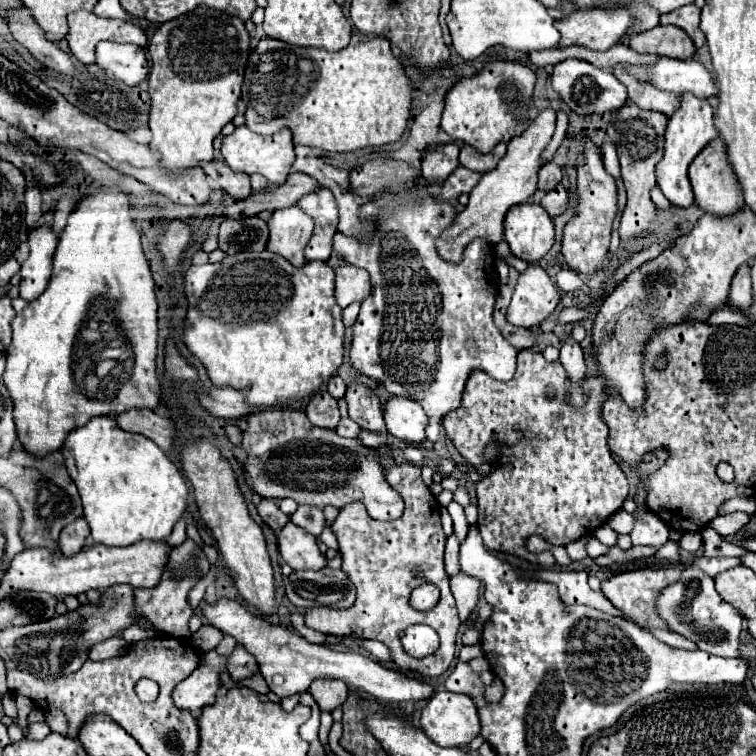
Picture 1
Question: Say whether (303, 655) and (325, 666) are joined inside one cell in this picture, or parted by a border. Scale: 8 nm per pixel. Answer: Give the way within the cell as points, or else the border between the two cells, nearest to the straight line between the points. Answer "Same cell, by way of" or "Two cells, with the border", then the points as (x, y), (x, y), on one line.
Same cell, by way of (314, 664)

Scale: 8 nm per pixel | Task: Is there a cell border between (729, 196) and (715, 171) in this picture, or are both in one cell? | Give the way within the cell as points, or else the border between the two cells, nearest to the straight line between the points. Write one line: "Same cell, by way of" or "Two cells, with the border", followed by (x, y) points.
Same cell, by way of (716, 185)

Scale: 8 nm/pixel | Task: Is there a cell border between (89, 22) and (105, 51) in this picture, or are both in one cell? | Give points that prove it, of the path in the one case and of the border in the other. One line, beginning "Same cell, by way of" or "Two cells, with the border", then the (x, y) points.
Two cells, with the border (94, 64), (96, 61), (95, 47), (98, 45), (98, 42), (110, 41), (117, 43), (132, 43), (141, 47), (145, 47)

